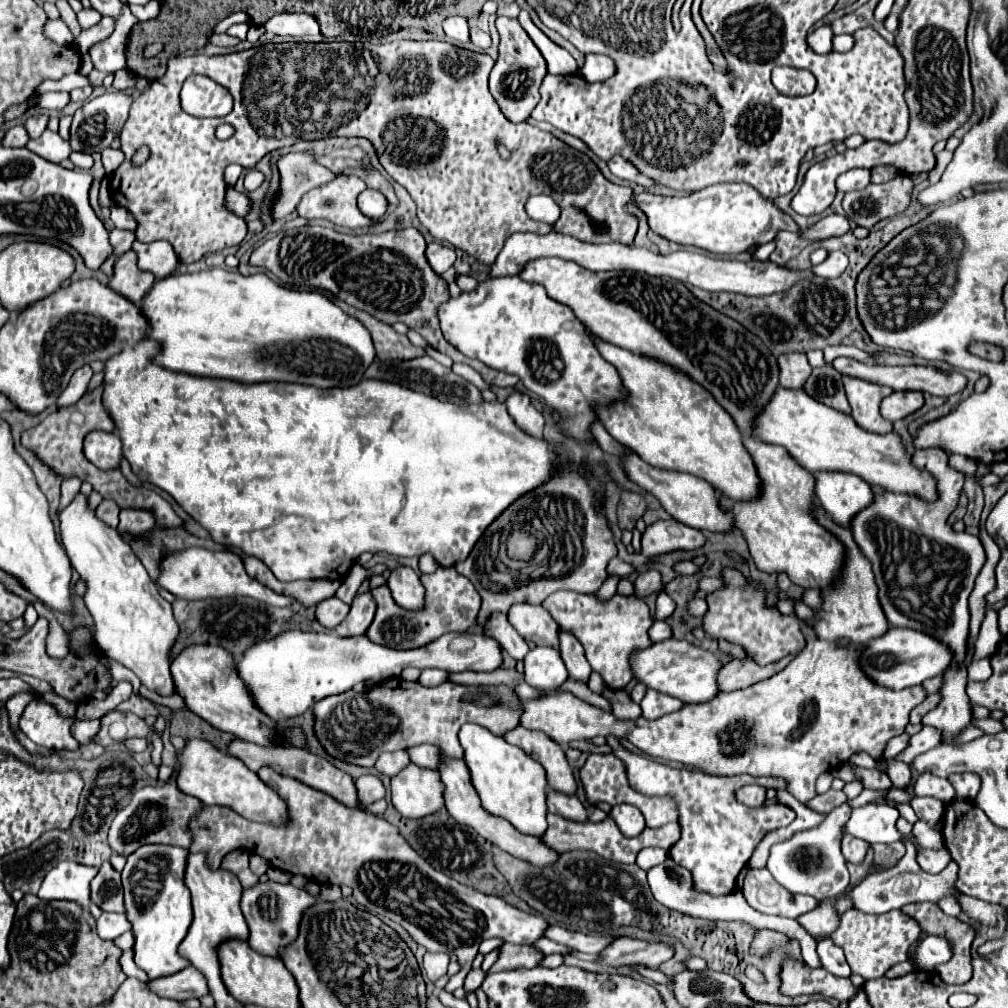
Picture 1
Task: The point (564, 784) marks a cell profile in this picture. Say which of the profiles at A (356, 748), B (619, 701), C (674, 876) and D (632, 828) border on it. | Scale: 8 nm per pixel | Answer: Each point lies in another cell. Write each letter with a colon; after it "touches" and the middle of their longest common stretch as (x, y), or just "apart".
A: touches (510, 729)
B: apart
C: apart
D: apart

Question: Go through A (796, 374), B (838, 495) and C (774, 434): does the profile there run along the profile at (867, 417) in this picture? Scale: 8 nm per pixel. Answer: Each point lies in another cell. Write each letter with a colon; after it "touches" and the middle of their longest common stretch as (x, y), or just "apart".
A: apart
B: apart
C: touches (866, 429)

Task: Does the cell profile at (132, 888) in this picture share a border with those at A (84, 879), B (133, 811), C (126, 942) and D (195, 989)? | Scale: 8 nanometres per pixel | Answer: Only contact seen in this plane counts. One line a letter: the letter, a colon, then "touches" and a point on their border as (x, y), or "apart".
A: apart
B: touches (157, 843)
C: touches (133, 943)
D: touches (171, 974)

